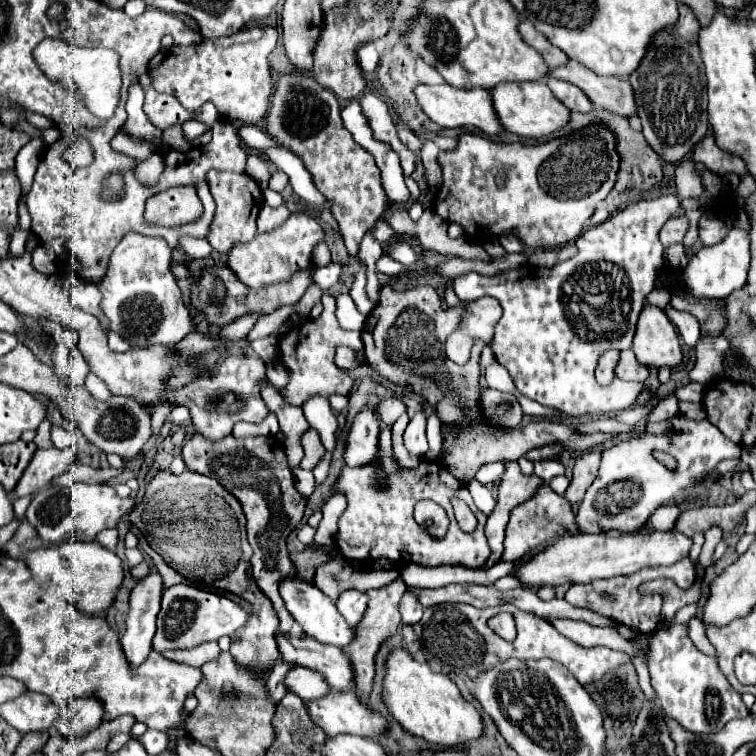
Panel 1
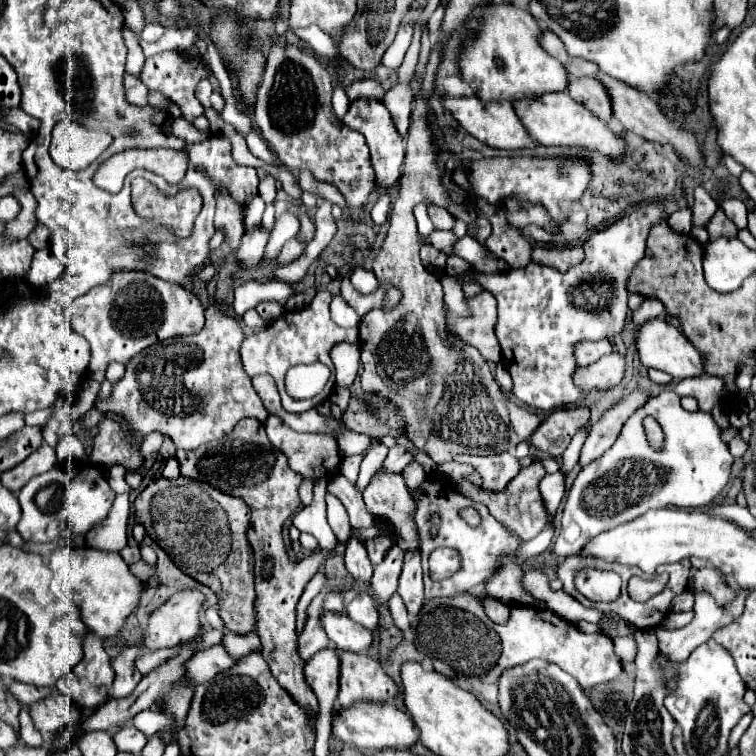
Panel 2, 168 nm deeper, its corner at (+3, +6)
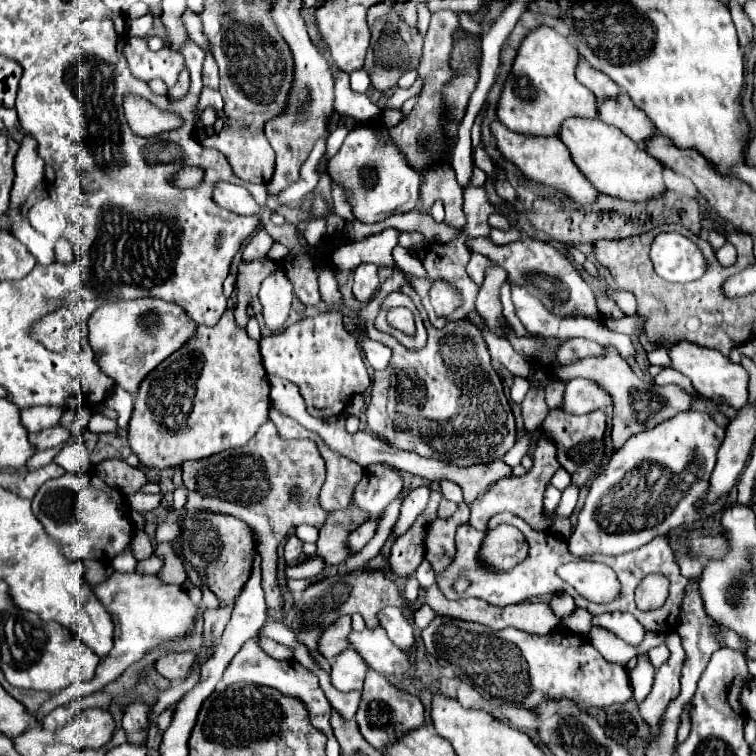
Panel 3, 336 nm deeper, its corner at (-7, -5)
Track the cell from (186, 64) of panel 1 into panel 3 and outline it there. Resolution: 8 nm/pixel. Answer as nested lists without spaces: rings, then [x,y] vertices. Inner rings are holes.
[[[130,36],[124,48],[124,54],[128,58],[132,74],[144,82],[160,78],[166,86],[174,86],[178,80],[178,74],[184,70],[182,54],[176,54],[168,48],[152,52],[146,46],[146,38]]]

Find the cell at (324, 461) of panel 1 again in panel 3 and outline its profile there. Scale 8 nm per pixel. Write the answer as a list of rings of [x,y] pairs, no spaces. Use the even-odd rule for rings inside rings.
[[[298,526],[296,536],[302,542],[316,542],[318,540],[318,528],[314,528],[314,526]]]

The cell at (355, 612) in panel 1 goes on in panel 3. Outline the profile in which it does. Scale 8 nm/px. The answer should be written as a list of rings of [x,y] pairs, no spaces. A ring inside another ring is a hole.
[[[388,606],[386,610],[382,610],[378,614],[378,622],[380,626],[386,630],[386,634],[390,636],[390,640],[406,650],[406,648],[412,648],[414,646],[414,634],[412,634],[412,626],[408,624],[408,620],[402,616],[402,610],[400,608],[394,608],[394,606]]]

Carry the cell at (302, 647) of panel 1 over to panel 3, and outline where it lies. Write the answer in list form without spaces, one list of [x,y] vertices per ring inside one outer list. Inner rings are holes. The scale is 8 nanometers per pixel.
[[[368,670],[364,688],[362,688],[362,700],[360,700],[360,706],[356,712],[356,722],[358,722],[362,736],[374,748],[382,748],[384,744],[400,738],[410,728],[418,728],[424,722],[424,706],[418,700],[418,696],[396,688],[394,684],[388,682],[386,676],[382,676],[374,670]]]

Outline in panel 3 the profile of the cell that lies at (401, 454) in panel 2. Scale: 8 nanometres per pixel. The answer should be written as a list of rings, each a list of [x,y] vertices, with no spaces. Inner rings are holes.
[[[372,464],[364,470],[364,478],[354,490],[352,502],[368,510],[370,516],[378,516],[398,496],[402,486],[404,478],[398,470],[384,464]]]

